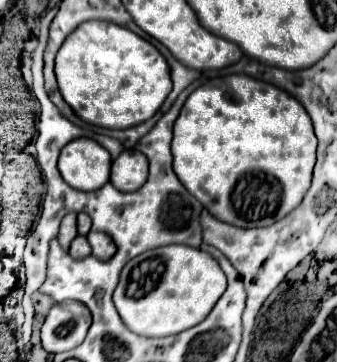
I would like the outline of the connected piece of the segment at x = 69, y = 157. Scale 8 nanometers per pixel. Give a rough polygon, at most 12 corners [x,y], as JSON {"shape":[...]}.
{"shape":[[88,137],[58,159],[64,181],[80,191],[108,183],[110,153]]}

